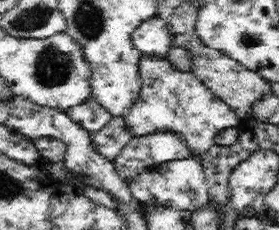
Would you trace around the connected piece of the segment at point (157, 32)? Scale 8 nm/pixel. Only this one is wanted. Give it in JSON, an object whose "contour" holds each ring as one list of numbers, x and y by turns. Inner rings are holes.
{"contour":[[155,17,137,27,132,34,132,44,149,58,167,60,168,53,173,49,169,33,171,32,162,19]]}

